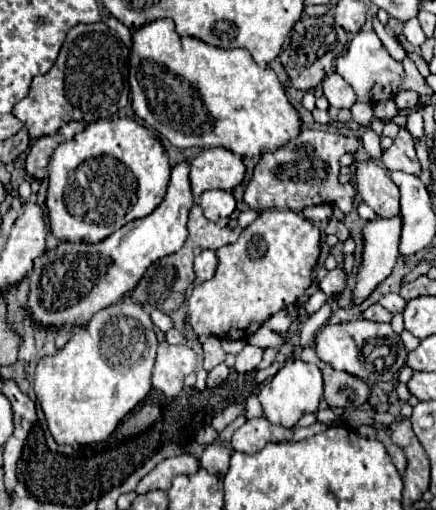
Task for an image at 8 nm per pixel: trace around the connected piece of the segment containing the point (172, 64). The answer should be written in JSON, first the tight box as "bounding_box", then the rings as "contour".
{"bounding_box":[130,18,302,158],"contour":[[[164,18],[150,22],[132,34],[134,48],[130,56],[130,92],[134,114],[166,136],[176,148],[216,148],[222,146],[238,156],[256,158],[274,152],[300,134],[302,122],[298,110],[290,104],[284,86],[272,68],[258,66],[248,50],[220,50],[196,38],[180,38],[174,22]]]}

